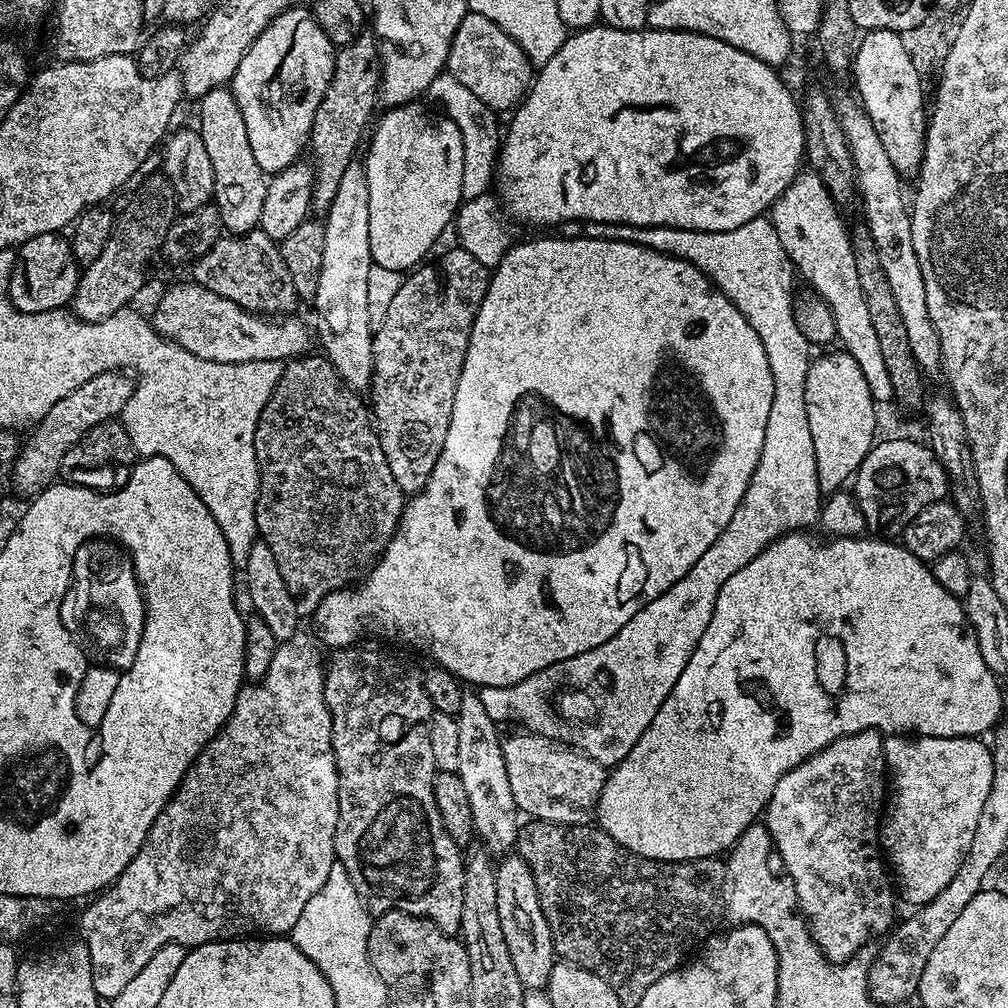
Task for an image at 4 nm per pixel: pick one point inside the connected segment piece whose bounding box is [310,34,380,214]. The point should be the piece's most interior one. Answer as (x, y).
(354, 89)

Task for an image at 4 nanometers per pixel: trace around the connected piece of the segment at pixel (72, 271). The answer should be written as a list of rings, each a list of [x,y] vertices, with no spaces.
[[[60,232],[38,234],[38,238],[30,238],[20,245],[8,283],[8,296],[19,312],[55,313],[71,305],[72,295],[78,290],[82,266],[74,258],[71,243],[62,237]]]

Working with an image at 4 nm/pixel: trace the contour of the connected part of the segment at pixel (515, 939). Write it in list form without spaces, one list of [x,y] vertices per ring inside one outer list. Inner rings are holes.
[[[516,854],[505,855],[495,865],[495,869],[498,919],[502,922],[502,934],[506,934],[506,950],[510,950],[510,962],[514,962],[514,970],[518,970],[518,978],[524,983],[525,989],[547,989],[554,963],[554,949],[550,926],[546,922],[546,914],[534,886],[534,874],[530,866],[526,866],[526,862]]]

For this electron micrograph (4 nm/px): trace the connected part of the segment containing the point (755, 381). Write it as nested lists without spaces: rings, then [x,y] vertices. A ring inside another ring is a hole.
[[[559,234],[548,236],[545,240],[528,240],[525,244],[513,243],[504,257],[495,268],[491,269],[488,289],[480,303],[478,314],[472,323],[472,333],[468,343],[468,353],[464,359],[464,369],[458,382],[458,390],[454,394],[454,410],[450,418],[450,426],[446,430],[446,442],[442,446],[442,454],[438,454],[438,462],[426,482],[426,486],[419,494],[413,495],[410,502],[404,505],[404,515],[400,525],[396,527],[396,535],[388,543],[388,548],[383,556],[376,561],[375,568],[364,577],[359,586],[349,587],[347,590],[331,592],[322,598],[318,610],[314,613],[316,620],[316,632],[320,635],[321,645],[329,644],[329,649],[347,648],[355,645],[360,636],[360,631],[365,628],[376,636],[385,636],[396,644],[405,644],[416,652],[425,652],[433,665],[450,670],[460,681],[468,686],[480,688],[495,688],[506,686],[511,688],[518,682],[522,682],[535,672],[541,672],[544,668],[550,668],[553,664],[560,664],[563,660],[574,658],[586,650],[594,650],[602,646],[642,606],[654,602],[666,590],[676,588],[679,580],[684,575],[687,577],[692,572],[694,562],[714,546],[718,534],[726,530],[730,518],[734,518],[734,510],[740,507],[742,498],[748,489],[750,478],[758,466],[758,458],[762,454],[762,442],[766,436],[766,422],[770,418],[770,402],[773,398],[773,378],[770,374],[769,362],[758,334],[750,322],[735,308],[735,306],[719,291],[713,287],[712,281],[699,271],[690,261],[679,260],[676,256],[666,256],[662,252],[656,252],[641,244],[630,242],[614,242],[599,240],[584,235],[578,238],[564,238]]]

